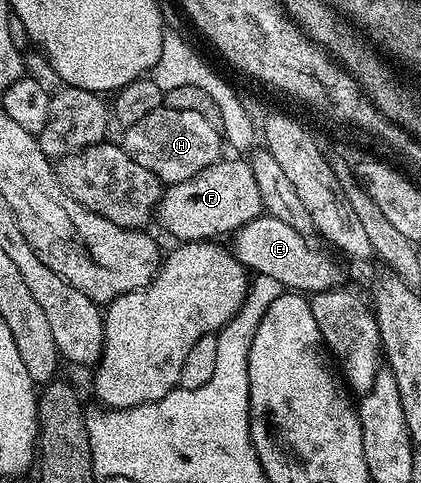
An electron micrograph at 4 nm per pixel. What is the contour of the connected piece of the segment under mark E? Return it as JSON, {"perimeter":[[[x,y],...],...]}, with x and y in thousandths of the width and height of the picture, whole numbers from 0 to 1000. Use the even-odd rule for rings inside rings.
{"perimeter":[[[622,443],[551,482],[549,520],[594,565],[653,576],[653,584],[663,584],[677,600],[741,609],[812,594],[822,586],[808,547],[812,540],[789,538],[734,495],[727,482],[701,476],[701,468],[682,468],[682,460],[670,460],[665,451]]]}

